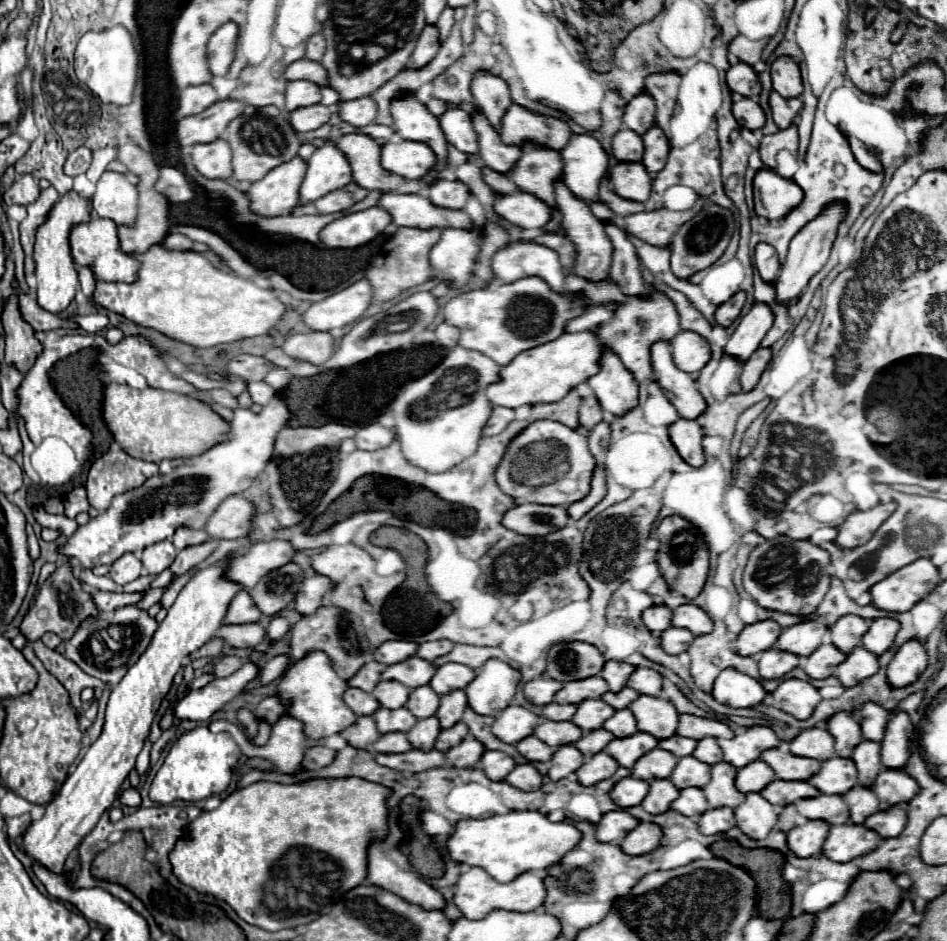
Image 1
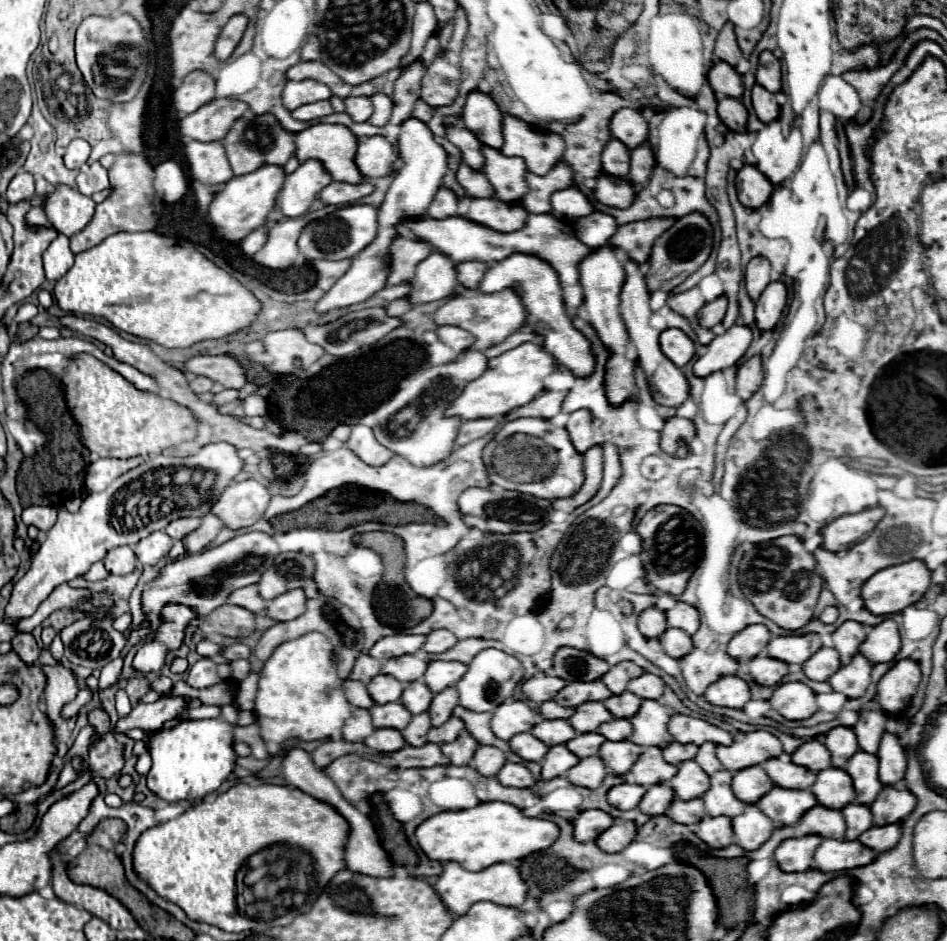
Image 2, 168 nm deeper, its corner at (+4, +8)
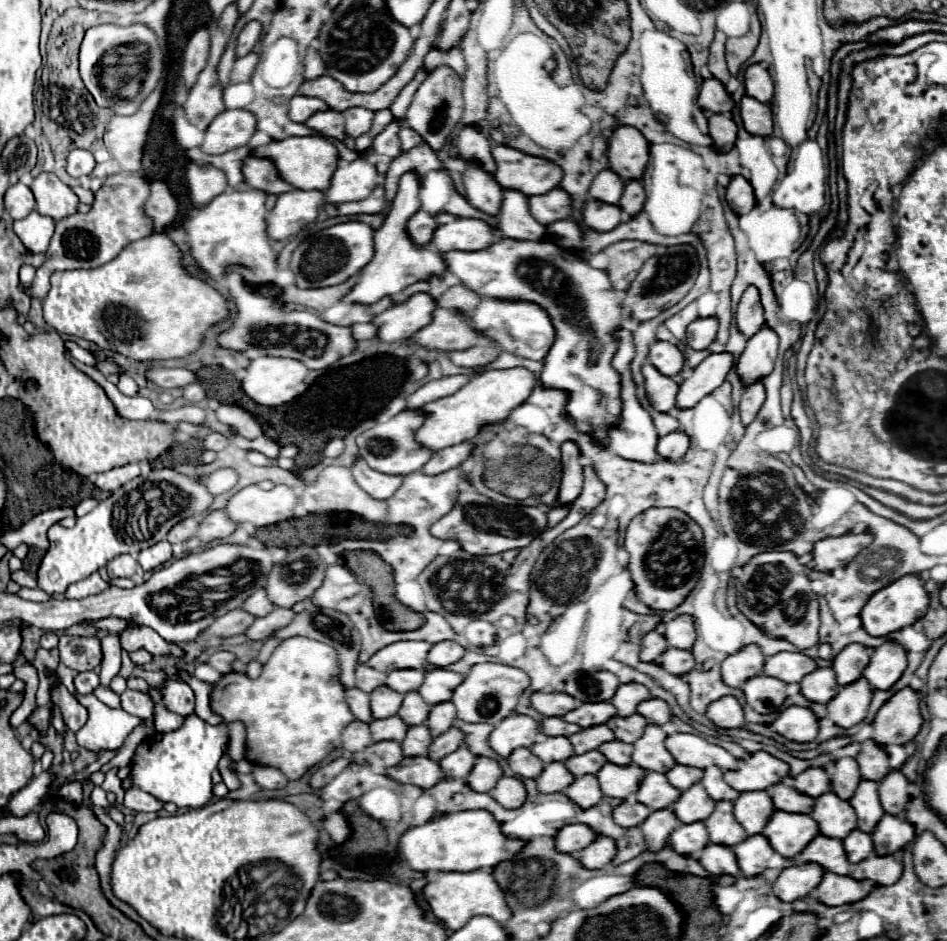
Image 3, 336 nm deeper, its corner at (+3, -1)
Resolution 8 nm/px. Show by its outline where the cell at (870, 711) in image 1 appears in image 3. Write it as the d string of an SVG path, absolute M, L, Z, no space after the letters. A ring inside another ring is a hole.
M865 742L859 756L857 764L861 770L863 780L871 782L881 782L889 774L889 758L886 751L880 746L875 746L875 742Z

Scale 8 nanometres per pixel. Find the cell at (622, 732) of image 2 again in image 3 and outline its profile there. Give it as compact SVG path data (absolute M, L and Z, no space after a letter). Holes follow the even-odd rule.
M613 740L613 742L605 742L603 746L599 746L599 752L607 758L607 762L613 762L617 766L629 766L633 746L627 746L625 742L619 742L619 740Z

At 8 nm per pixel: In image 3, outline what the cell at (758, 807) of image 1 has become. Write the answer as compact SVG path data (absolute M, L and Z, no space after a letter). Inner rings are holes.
M759 836L759 838L747 838L739 846L735 846L733 852L737 856L741 874L747 876L747 878L759 876L767 868L767 860L773 854L767 838L763 838L763 836Z

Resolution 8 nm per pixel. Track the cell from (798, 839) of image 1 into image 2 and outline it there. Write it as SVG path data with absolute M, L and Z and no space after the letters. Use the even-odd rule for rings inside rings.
M802 835L790 837L780 843L776 849L776 861L784 871L806 871L812 867L814 849L820 845L822 837L818 835Z

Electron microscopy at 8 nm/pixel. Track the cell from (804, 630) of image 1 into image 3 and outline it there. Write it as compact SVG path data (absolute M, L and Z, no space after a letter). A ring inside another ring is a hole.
M779 652L765 660L763 674L783 682L801 682L807 674L815 672L817 664L803 652Z

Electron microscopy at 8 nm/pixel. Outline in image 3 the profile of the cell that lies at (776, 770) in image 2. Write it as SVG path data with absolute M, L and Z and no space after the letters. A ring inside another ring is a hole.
M783 782L779 786L771 786L769 790L775 810L793 812L793 814L811 814L813 800L803 798L803 794L795 794L795 790L787 788Z

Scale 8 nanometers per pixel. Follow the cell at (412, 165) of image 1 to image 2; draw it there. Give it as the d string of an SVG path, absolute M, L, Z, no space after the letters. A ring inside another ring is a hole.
M382 135L360 139L356 163L366 179L376 179L394 173L400 161L400 153L396 149L396 143L388 141Z

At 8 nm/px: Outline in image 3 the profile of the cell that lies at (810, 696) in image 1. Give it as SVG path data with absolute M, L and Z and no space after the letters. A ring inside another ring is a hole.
M791 706L777 714L777 720L771 724L771 728L785 740L813 742L817 738L819 722L809 708Z

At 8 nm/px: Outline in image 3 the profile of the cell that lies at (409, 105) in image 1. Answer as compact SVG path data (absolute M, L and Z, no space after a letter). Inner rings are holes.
M409 172L401 178L399 192L393 200L393 206L391 206L383 226L375 232L375 256L373 256L373 260L359 272L357 286L343 300L357 302L357 304L373 304L373 302L379 302L383 296L397 294L415 282L445 274L447 264L437 250L431 250L431 244L427 244L423 250L415 250L415 246L411 246L411 242L407 242L407 238L403 238L403 226L419 210L419 206L421 206L419 182L417 182L417 176L413 172Z

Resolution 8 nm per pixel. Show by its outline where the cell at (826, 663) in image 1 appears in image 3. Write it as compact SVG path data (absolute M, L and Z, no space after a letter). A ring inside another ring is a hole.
M817 668L807 678L801 680L801 694L809 702L817 704L829 704L839 692L839 686L835 682L835 672L831 668Z

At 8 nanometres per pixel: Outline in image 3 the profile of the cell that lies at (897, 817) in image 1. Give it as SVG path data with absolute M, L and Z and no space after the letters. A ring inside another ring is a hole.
M869 856L859 864L851 864L851 878L871 880L875 886L891 886L901 878L903 866L897 856Z

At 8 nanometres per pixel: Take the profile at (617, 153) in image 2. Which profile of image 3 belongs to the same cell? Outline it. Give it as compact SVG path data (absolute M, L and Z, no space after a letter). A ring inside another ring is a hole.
M603 170L595 176L591 184L591 198L605 202L605 204L617 204L623 194L623 180L617 174L611 174L611 170Z

